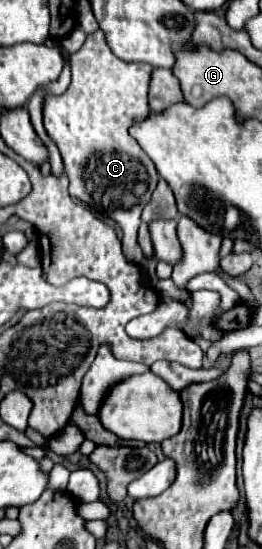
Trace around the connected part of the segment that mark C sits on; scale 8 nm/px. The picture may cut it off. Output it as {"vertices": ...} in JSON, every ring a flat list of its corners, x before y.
{"vertices":[[101,30,86,37,85,44,70,56,71,84,59,94,43,100,43,124,57,144,69,176,69,194,107,214,123,230,123,254,139,264,143,252,137,244,141,210,149,202,159,174,153,160,129,136,129,126,149,116,147,90,151,78,149,64,123,62,109,50]]}

